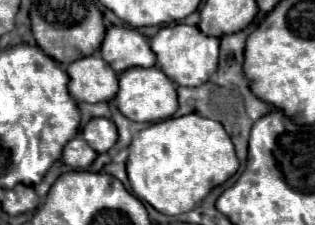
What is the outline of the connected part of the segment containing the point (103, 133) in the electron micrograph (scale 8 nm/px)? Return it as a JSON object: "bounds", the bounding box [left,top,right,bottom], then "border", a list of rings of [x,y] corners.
{"bounds":[82,118,118,152],"border":[[[92,118],[84,130],[82,130],[82,138],[98,152],[108,152],[116,140],[118,140],[118,132],[116,132],[116,126],[112,120],[108,118]]]}

